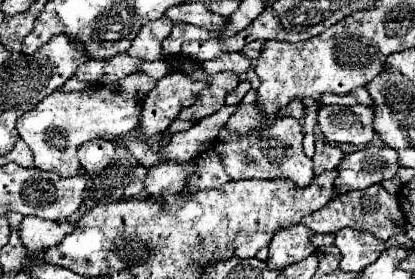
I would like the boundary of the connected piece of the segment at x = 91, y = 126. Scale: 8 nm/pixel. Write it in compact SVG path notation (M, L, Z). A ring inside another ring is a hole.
M133 73L115 85L99 85L99 91L79 91L67 95L55 91L45 97L33 111L19 117L17 131L19 137L29 145L35 155L35 167L41 171L55 171L59 177L81 175L83 167L77 159L77 149L95 137L105 133L125 135L139 125L141 103L135 99L135 93L147 95L155 87L155 81L149 75Z

